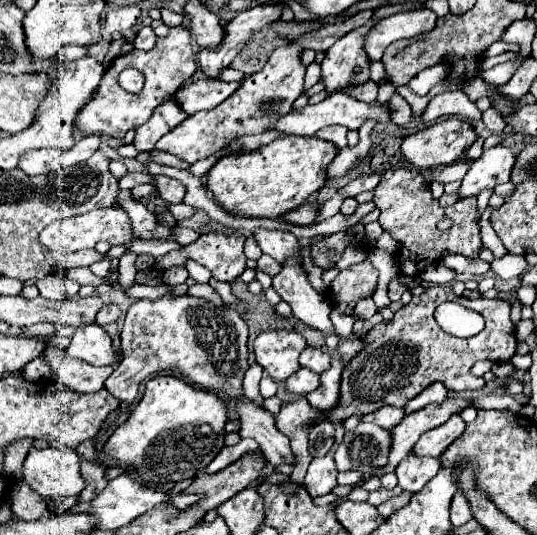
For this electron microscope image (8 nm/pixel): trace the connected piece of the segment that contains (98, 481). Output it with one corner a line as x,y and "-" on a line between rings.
80,461
80,469
82,469
82,477
86,477
86,489
80,493
78,503
84,503
84,501
92,501
106,487
106,477
104,477
104,469
92,461

